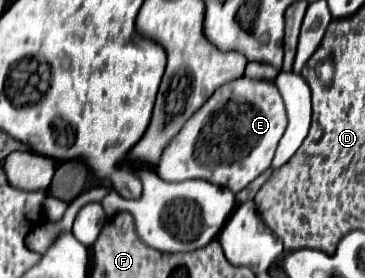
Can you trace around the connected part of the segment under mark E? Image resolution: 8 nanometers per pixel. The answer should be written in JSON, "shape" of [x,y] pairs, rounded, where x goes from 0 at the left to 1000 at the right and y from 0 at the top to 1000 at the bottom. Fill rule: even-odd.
{"shape":[[[655,277],[600,313],[584,349],[534,399],[534,414],[447,536],[425,622],[447,651],[562,644],[655,694],[742,601],[781,457],[786,414],[753,299]]]}

